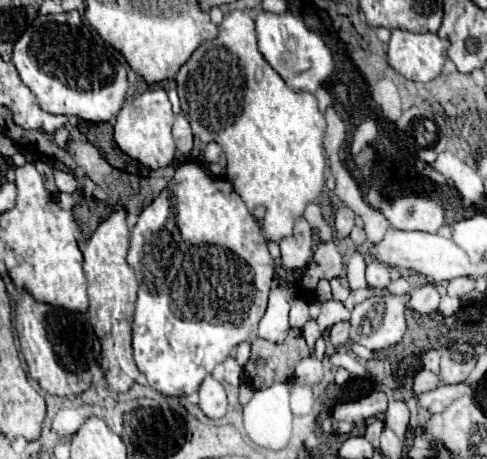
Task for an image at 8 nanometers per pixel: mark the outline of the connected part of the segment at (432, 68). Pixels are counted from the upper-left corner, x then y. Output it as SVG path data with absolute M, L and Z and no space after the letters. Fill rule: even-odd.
M407 30L391 32L387 62L391 68L395 68L407 80L413 80L413 82L433 80L435 76L439 76L445 60L447 60L447 40L441 40L437 34L431 34L431 32L415 34L415 32L407 32Z

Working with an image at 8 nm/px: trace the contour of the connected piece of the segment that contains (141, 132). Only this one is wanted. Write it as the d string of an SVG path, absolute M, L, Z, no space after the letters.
M163 88L147 90L139 94L133 102L127 102L121 112L115 118L115 142L117 146L131 156L133 160L139 160L151 170L167 168L175 158L175 140L171 136L173 126L173 110L171 102L167 98L167 92Z

